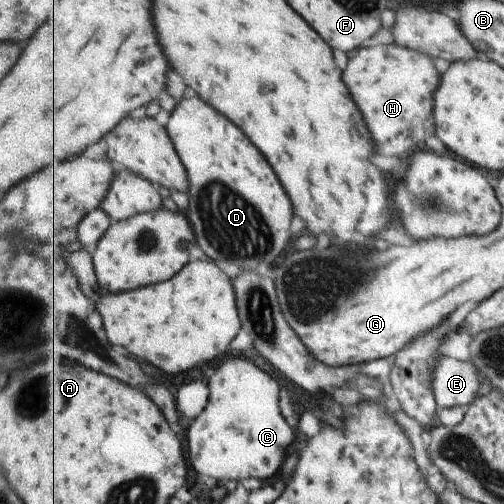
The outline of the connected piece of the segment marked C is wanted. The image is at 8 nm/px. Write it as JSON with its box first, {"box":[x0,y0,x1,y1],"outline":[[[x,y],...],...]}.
{"box":[187,358,295,483],"outline":[[[231,358],[225,362],[213,376],[209,383],[209,405],[187,430],[187,444],[191,464],[207,476],[215,476],[219,483],[227,480],[240,481],[246,478],[271,478],[275,476],[281,466],[285,464],[287,448],[295,442],[295,430],[289,426],[281,412],[281,386],[275,378],[271,378],[265,370],[255,366],[245,358]]]}

